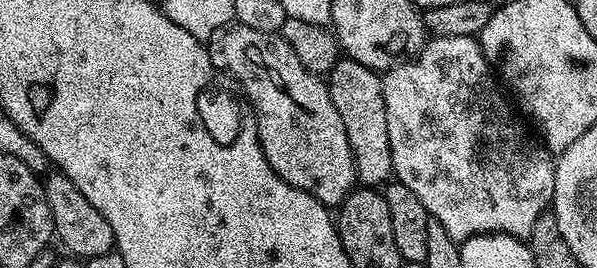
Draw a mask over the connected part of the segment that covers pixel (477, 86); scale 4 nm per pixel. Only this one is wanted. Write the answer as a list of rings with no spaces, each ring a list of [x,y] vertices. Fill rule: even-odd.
[[[465,35],[431,37],[414,57],[400,60],[386,70],[382,74],[382,79],[383,94],[385,95],[385,119],[387,120],[389,147],[393,159],[393,177],[405,187],[409,187],[409,191],[413,191],[413,195],[417,195],[417,199],[421,199],[428,218],[439,221],[441,227],[445,227],[445,231],[449,231],[451,238],[460,243],[468,241],[470,237],[475,237],[478,233],[507,233],[511,237],[520,239],[530,238],[533,223],[537,223],[539,216],[552,208],[555,199],[556,158],[542,140],[537,139],[536,134],[530,128],[527,130],[519,122],[520,114],[514,104],[511,106],[507,102],[508,94],[501,88],[491,64],[485,59],[478,40],[475,37],[466,37]]]

